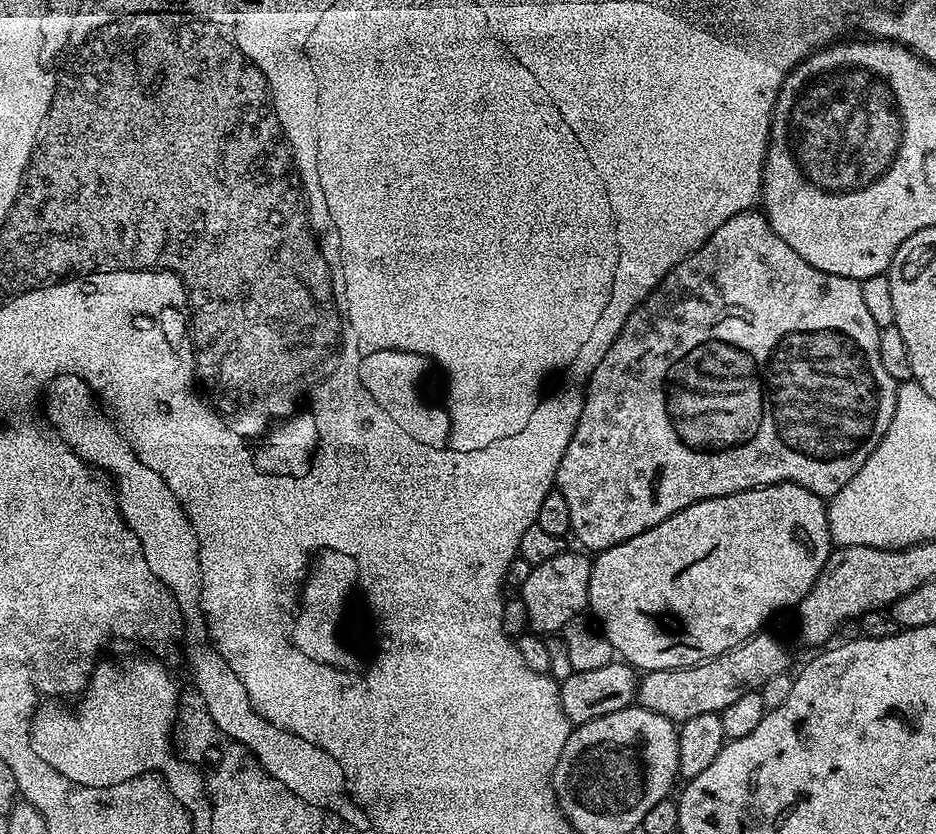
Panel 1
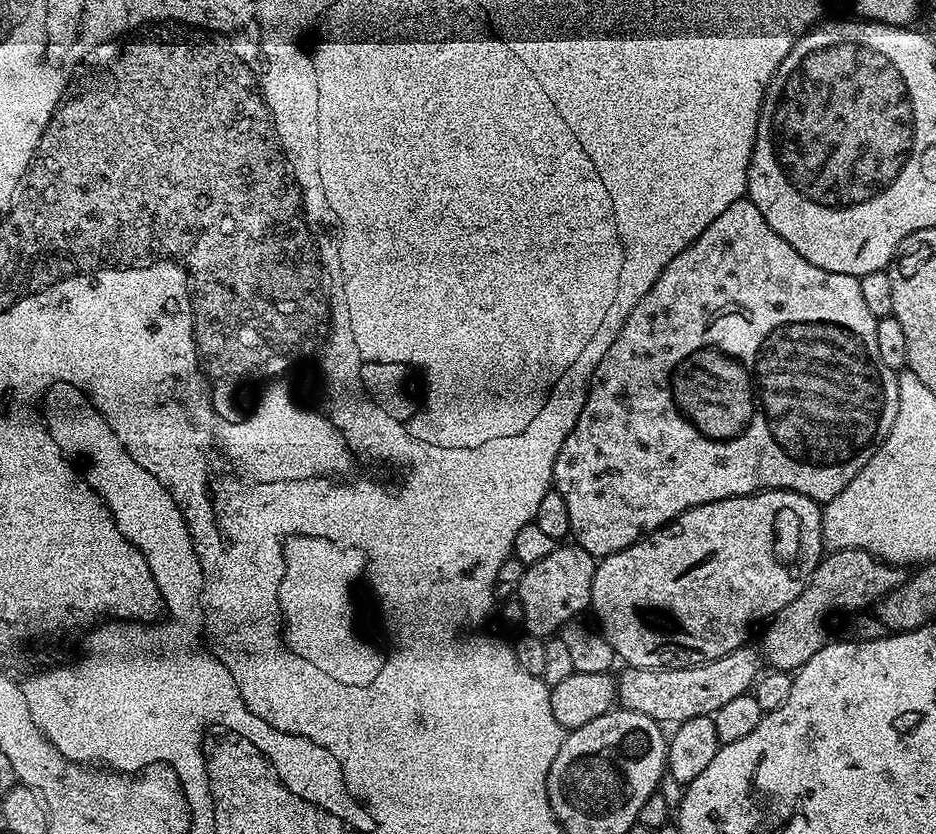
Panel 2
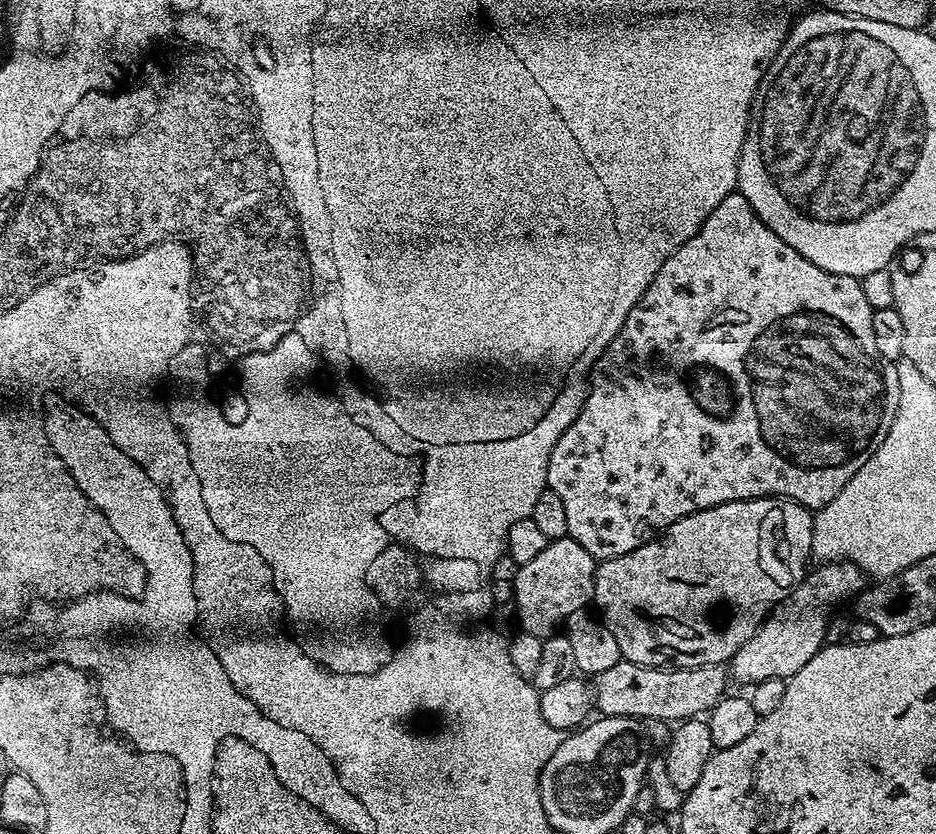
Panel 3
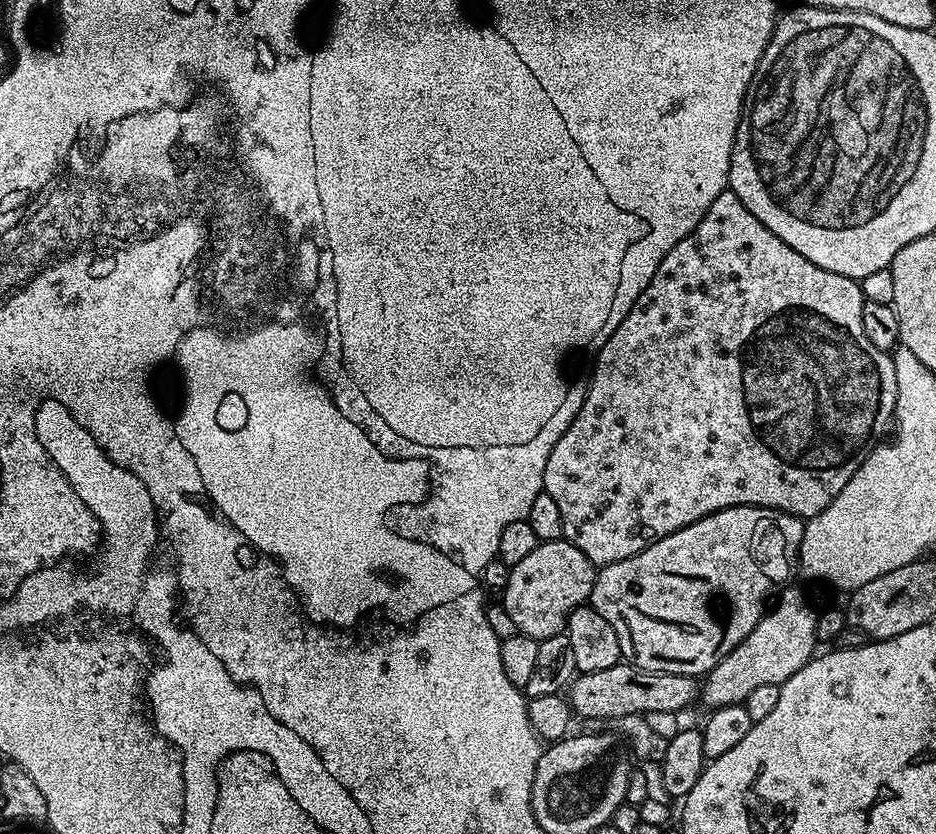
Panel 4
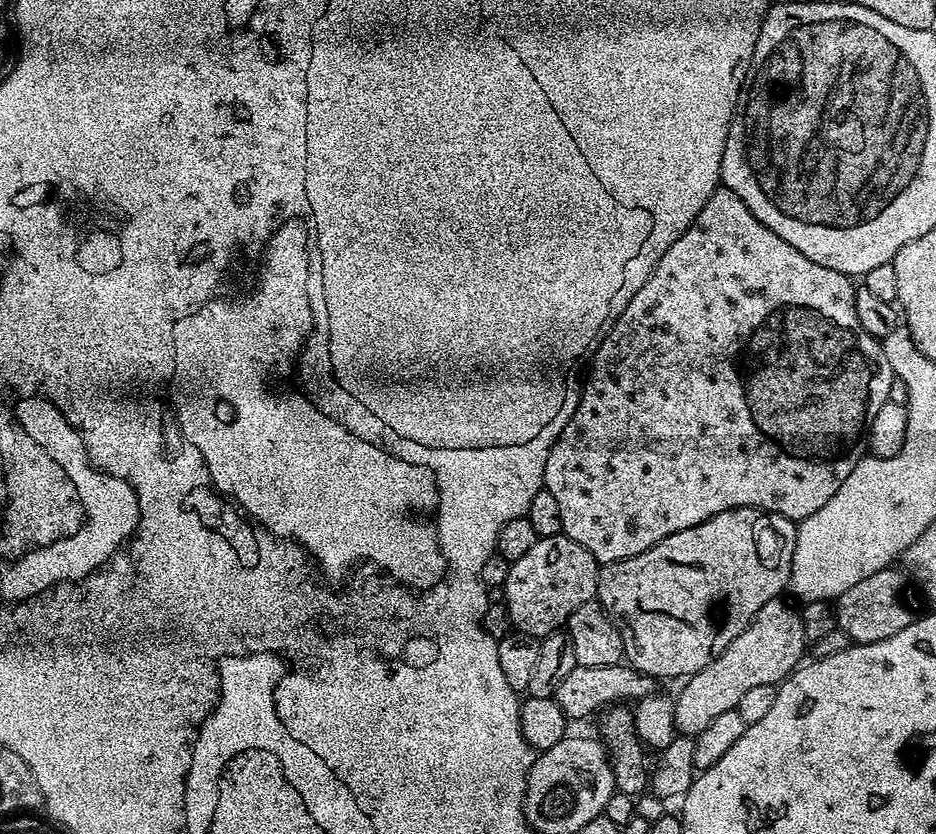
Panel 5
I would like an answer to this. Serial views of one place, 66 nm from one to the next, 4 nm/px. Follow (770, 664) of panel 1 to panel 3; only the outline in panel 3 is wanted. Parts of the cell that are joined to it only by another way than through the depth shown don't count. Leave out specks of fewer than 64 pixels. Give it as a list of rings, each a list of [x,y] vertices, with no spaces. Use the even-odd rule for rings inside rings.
[[[621,658],[590,684],[594,708],[600,716],[629,716],[632,720],[679,722],[703,717],[726,695],[726,672],[719,664],[701,668],[647,668]]]

